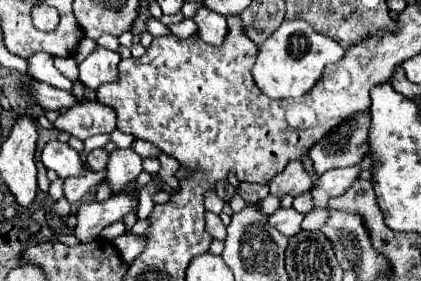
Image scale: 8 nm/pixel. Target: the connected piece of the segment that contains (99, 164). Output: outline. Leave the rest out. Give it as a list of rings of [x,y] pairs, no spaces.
[[[94,149],[88,155],[88,169],[90,171],[104,171],[106,163],[108,163],[108,153],[104,149]]]

